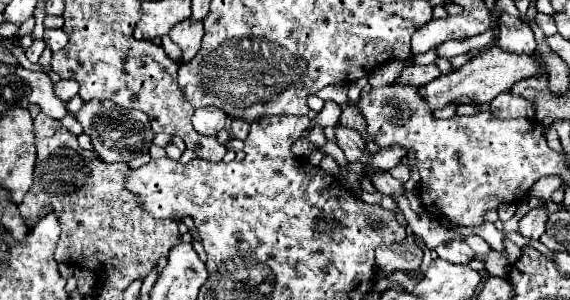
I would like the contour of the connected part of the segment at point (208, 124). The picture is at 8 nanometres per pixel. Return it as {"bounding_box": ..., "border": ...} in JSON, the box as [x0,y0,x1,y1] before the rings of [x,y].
{"bounding_box":[194,107,228,135],"border":[[[200,107],[194,113],[194,129],[200,135],[216,135],[224,129],[228,115],[218,107]]]}

